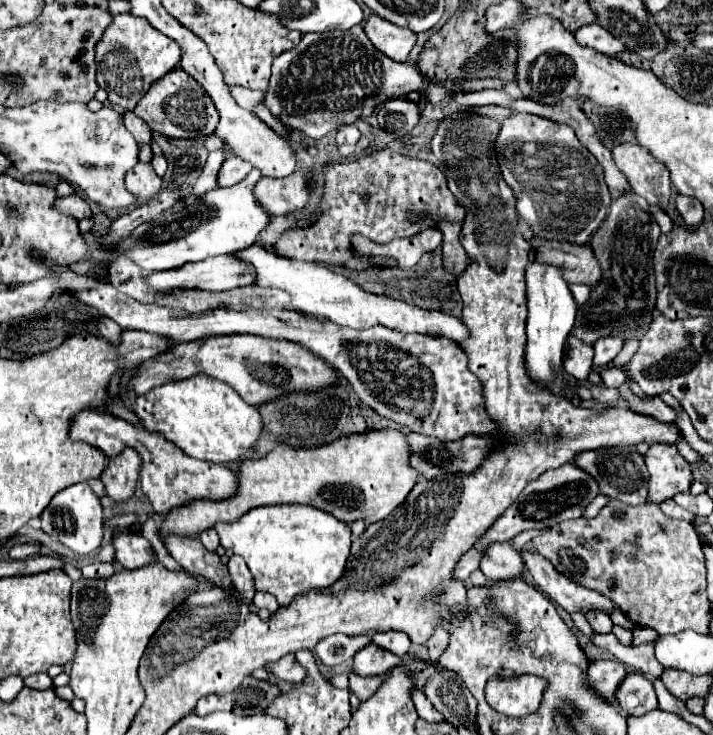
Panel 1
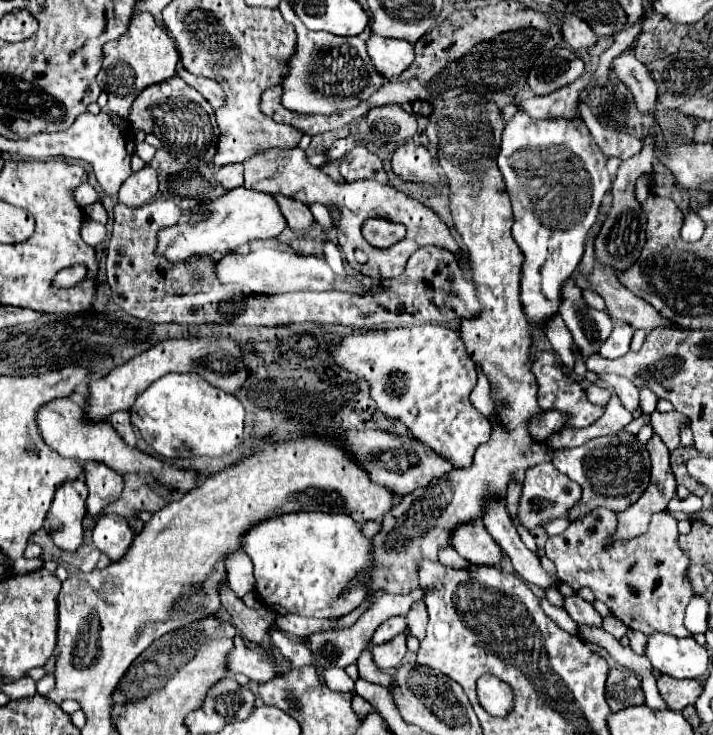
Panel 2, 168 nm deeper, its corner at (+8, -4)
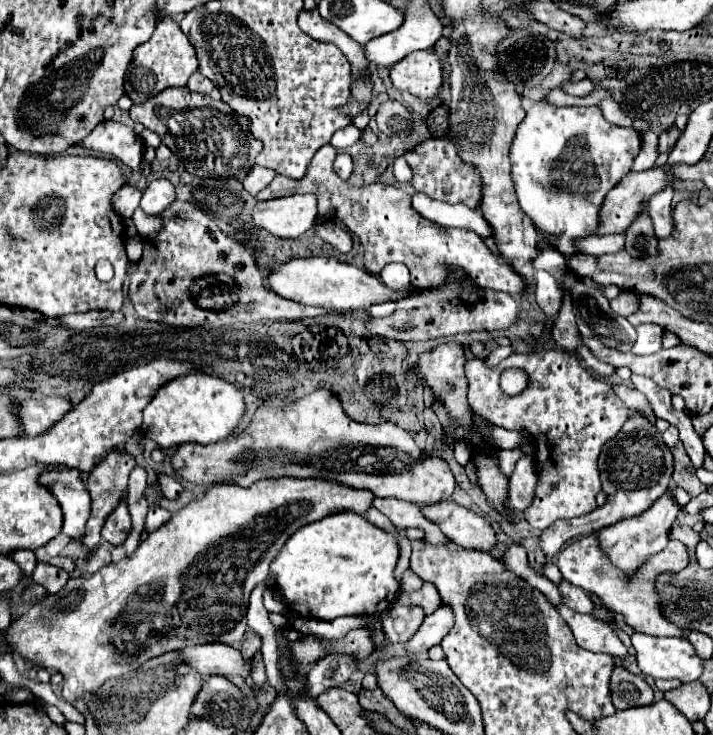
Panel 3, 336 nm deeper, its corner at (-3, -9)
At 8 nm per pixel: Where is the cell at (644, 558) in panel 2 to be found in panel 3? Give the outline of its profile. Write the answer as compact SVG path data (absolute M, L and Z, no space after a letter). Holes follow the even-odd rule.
M587 535L581 537L573 543L569 543L567 547L563 547L563 551L559 553L557 559L559 571L561 575L571 581L573 585L595 593L597 597L601 597L613 611L621 613L625 617L625 623L633 629L637 629L639 633L647 633L647 635L675 635L675 637L687 637L685 631L681 631L679 627L675 627L673 623L669 623L659 607L659 599L657 599L657 589L655 589L655 577L659 573L677 573L683 567L687 567L687 547L679 541L669 541L669 545L655 555L655 559L651 559L647 565L643 565L643 569L633 577L625 577L621 571L617 571L609 559L605 557L605 553L599 547L597 535Z

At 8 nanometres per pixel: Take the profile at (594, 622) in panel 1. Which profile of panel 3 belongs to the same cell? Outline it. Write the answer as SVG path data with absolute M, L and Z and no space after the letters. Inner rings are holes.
M563 579L559 583L559 591L563 595L563 603L567 607L571 607L573 611L579 611L579 613L591 613L593 611L593 601L591 601L589 593L585 593L583 589L579 589L579 587L575 587Z

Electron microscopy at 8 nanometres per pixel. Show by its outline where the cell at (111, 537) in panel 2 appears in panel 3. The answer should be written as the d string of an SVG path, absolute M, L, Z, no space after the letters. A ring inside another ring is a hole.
M121 501L111 511L111 515L105 519L103 529L101 529L101 537L111 545L121 545L127 539L129 529L131 529L131 515L127 511L127 503Z

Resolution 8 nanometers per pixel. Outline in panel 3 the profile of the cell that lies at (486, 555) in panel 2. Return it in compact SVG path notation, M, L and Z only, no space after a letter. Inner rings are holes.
M439 501L421 509L421 513L435 523L451 541L479 551L491 551L497 543L495 531L489 521L459 503Z

